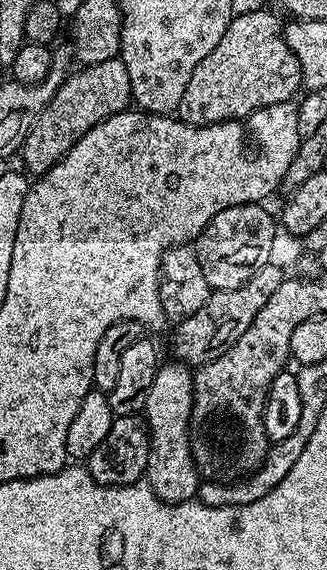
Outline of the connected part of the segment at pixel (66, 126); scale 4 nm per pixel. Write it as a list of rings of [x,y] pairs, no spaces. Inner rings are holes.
[[[118,57],[101,63],[90,63],[76,70],[80,71],[73,70],[67,76],[24,139],[23,170],[29,176],[45,175],[86,132],[94,129],[94,125],[98,125],[103,119],[108,119],[112,115],[117,115],[119,111],[129,106],[132,97],[130,73],[126,73],[126,65]]]

